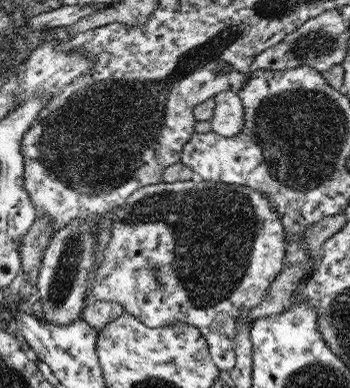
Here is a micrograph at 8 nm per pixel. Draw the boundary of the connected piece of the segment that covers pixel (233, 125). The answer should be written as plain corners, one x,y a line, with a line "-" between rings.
223,91
213,97
215,108
210,120
211,131
219,136
234,137
242,131
244,108
237,92

